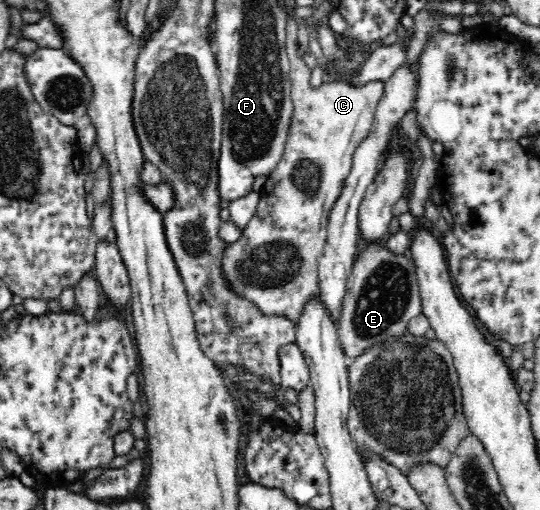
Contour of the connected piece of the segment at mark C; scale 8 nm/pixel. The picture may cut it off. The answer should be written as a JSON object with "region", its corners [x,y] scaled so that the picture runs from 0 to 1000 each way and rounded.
{"region":[[[530,35],[530,104],[539,135],[539,194],[546,214],[537,243],[535,278],[530,282],[522,314],[515,318],[511,333],[496,345],[480,376],[481,402],[474,422],[448,451],[448,463],[419,486],[411,510],[415,539],[433,571],[470,590],[493,614],[504,618],[526,614],[544,635],[557,610],[557,596],[578,575],[589,571],[589,504],[604,478],[611,412],[648,337],[657,296],[685,259],[687,235],[713,169],[707,157],[689,157],[665,171],[626,159],[596,163],[589,173],[580,171],[578,139],[563,118],[552,112],[550,61],[552,37]]]}

